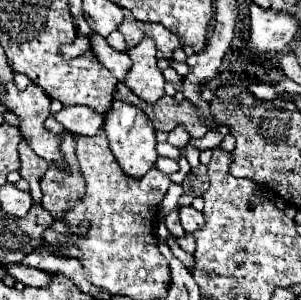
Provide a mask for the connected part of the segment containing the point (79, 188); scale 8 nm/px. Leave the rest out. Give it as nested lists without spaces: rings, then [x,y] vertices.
[[[61,134],[61,154],[67,160],[67,170],[49,168],[45,180],[41,180],[43,190],[43,206],[55,218],[61,220],[65,212],[69,212],[83,196],[85,196],[85,180],[79,172],[79,164],[73,150],[73,134]]]

